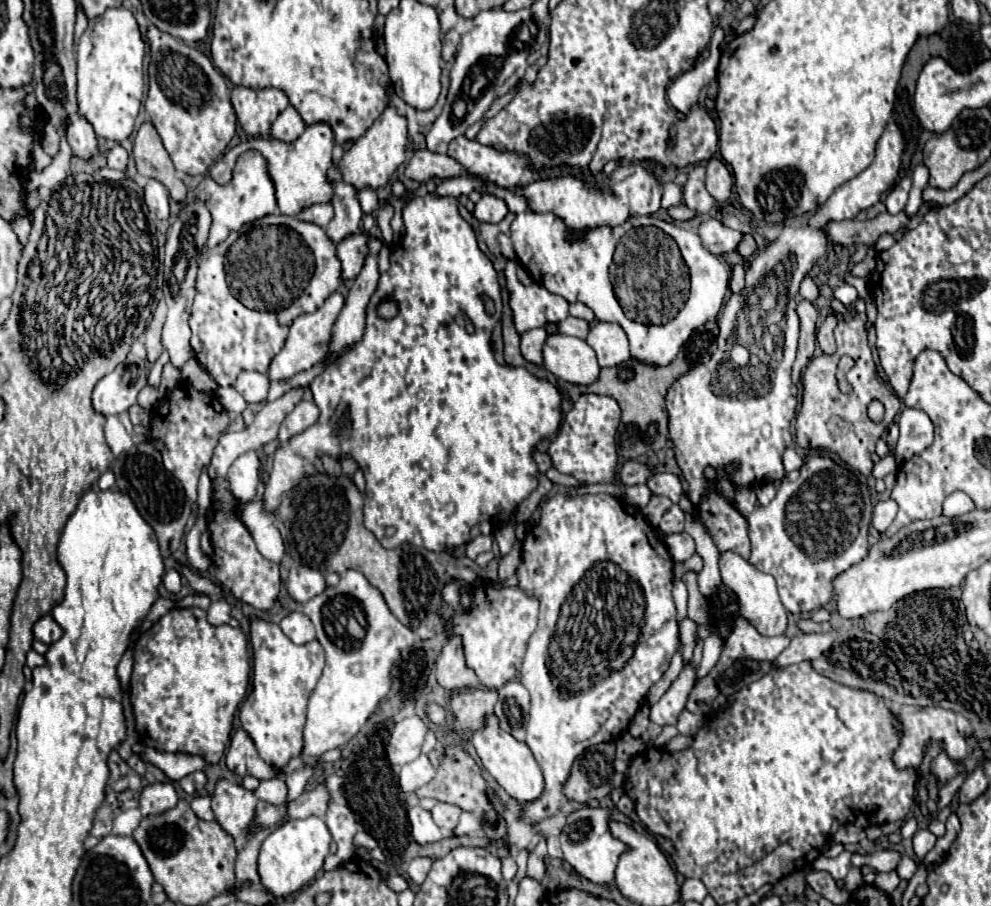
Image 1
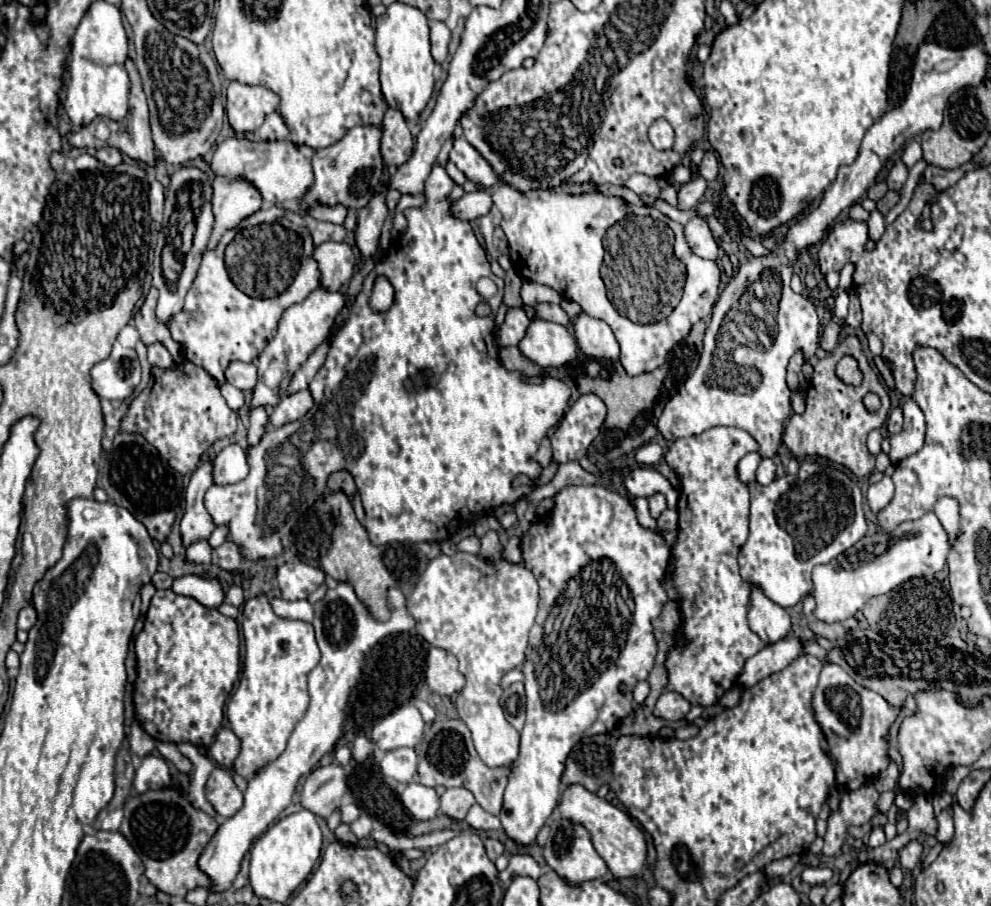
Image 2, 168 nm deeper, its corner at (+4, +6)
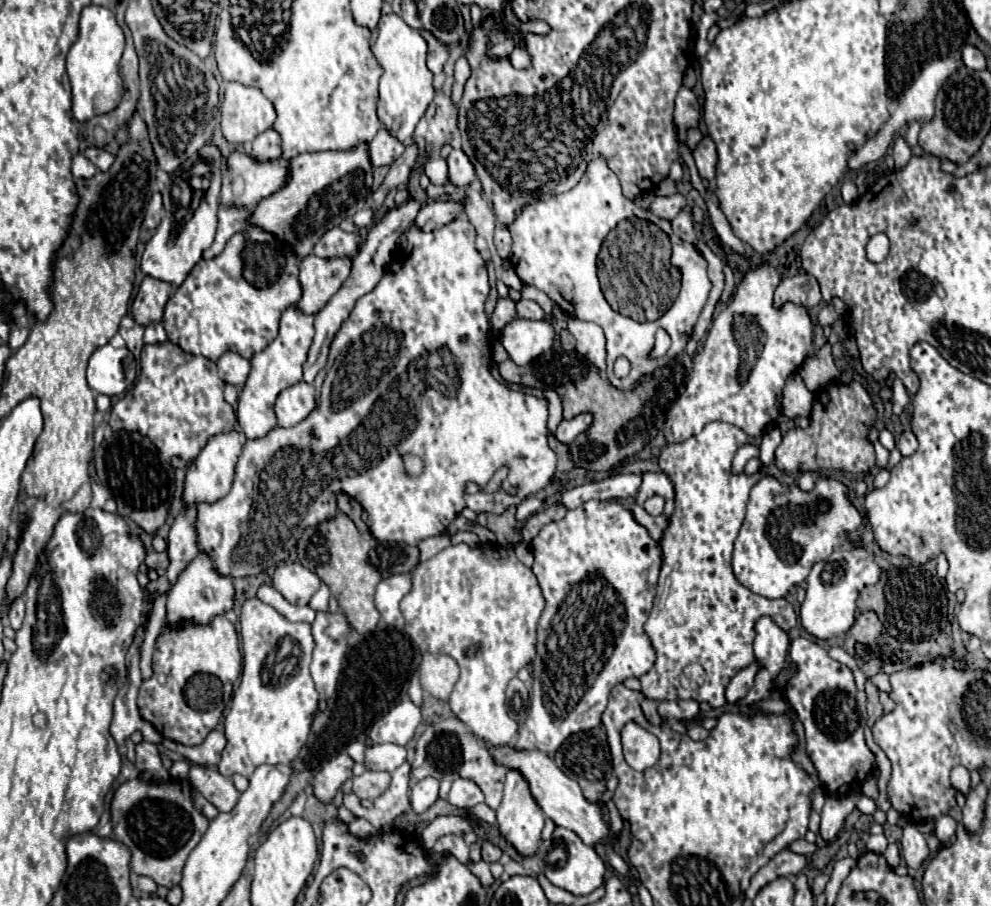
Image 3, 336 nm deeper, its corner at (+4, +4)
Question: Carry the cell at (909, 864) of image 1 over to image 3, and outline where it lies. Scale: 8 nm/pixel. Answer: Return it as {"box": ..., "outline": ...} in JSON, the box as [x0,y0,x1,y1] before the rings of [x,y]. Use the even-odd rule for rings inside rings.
{"box":[901,825,929,869],"outline":[[[913,825],[903,827],[903,839],[901,839],[901,857],[905,859],[909,869],[919,869],[921,863],[927,859],[929,847],[925,841],[925,835],[919,833]]]}

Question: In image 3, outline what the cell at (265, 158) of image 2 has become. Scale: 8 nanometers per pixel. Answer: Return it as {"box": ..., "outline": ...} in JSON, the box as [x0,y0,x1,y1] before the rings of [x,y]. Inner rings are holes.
{"box":[221,151,289,209],"outline":[[[233,151],[227,159],[225,171],[223,171],[223,187],[221,187],[221,203],[225,205],[239,205],[255,209],[261,199],[271,197],[281,187],[285,187],[289,181],[289,167],[281,161],[257,161],[255,157]]]}

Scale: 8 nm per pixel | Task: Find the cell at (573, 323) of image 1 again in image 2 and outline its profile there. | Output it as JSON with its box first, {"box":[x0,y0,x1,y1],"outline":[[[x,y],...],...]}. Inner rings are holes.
{"box":[535,303,569,325],"outline":[[[541,303],[535,307],[535,315],[539,319],[545,319],[545,321],[553,321],[553,323],[561,323],[561,325],[567,325],[569,323],[569,317],[567,313],[559,307],[559,305],[549,305],[549,303]]]}

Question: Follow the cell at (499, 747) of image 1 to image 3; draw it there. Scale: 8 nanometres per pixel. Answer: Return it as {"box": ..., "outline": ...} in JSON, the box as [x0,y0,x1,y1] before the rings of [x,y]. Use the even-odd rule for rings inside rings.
{"box":[401,543,545,747],"outline":[[[459,543],[439,551],[427,561],[421,561],[411,573],[411,579],[413,587],[401,601],[405,633],[423,653],[443,653],[457,661],[461,677],[449,699],[451,711],[471,729],[483,747],[509,747],[517,735],[517,723],[507,715],[505,689],[509,679],[533,661],[537,621],[545,607],[545,599],[533,571],[515,557],[511,547],[495,545],[493,549],[489,545],[479,545],[471,549],[469,545]]]}

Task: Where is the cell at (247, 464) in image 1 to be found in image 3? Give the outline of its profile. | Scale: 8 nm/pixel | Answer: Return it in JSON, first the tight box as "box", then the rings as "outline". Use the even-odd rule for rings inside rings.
{"box":[183,431,241,503],"outline":[[[231,431],[225,435],[215,435],[213,439],[209,439],[205,449],[195,459],[193,467],[189,467],[189,471],[187,471],[183,503],[201,503],[201,501],[213,503],[213,499],[225,497],[235,479],[235,467],[239,461],[239,453],[241,453],[241,441],[239,441],[237,431]]]}

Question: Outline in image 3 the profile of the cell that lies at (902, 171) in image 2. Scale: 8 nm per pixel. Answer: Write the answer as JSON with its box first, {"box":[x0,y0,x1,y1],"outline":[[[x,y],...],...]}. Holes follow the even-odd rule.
{"box":[891,137,913,171],"outline":[[[897,137],[897,139],[895,139],[891,153],[893,153],[893,159],[895,159],[895,169],[897,169],[897,171],[901,171],[901,169],[909,163],[909,159],[911,159],[911,155],[913,155],[903,137]]]}

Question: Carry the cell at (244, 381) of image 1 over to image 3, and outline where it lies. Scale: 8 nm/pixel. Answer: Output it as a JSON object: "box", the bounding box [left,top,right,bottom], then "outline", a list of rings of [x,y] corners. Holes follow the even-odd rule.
{"box":[217,351,251,387],"outline":[[[229,351],[229,353],[221,355],[221,359],[217,361],[217,369],[219,369],[219,375],[225,383],[241,387],[249,377],[251,363],[247,359],[243,359],[241,355]]]}

